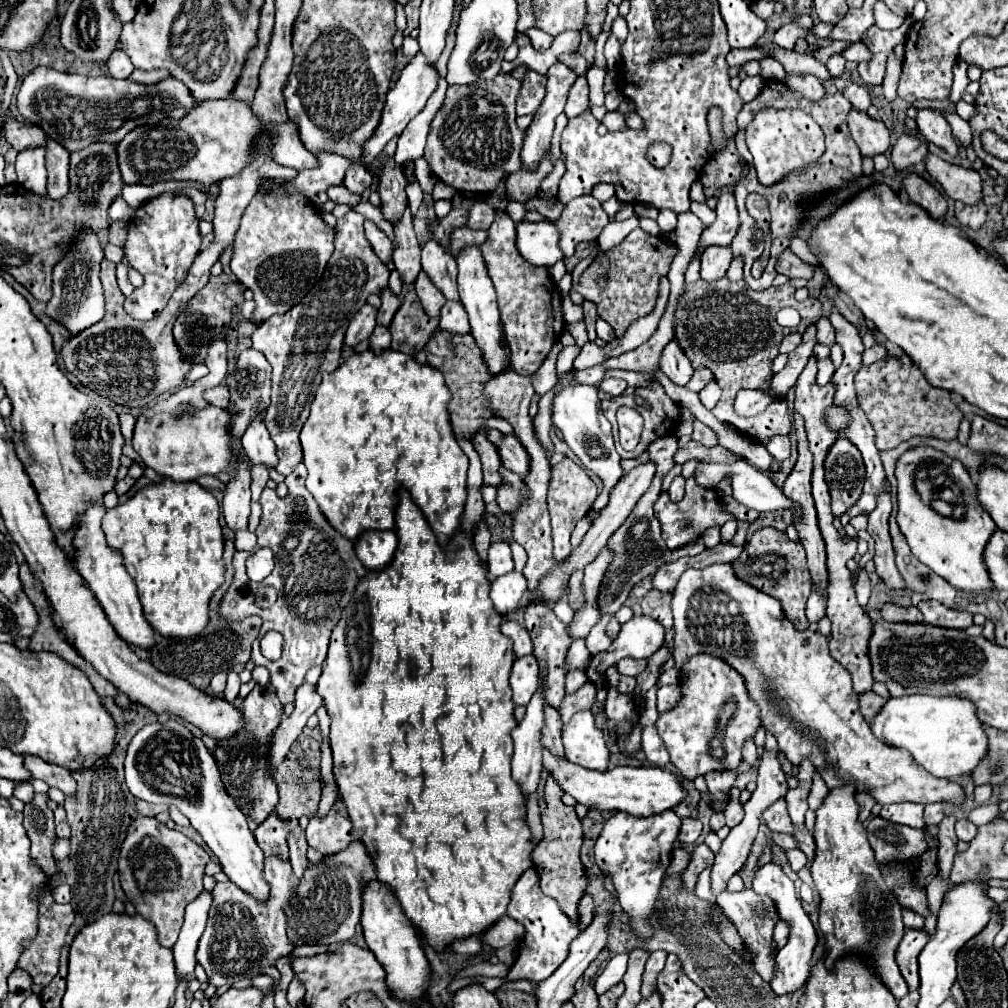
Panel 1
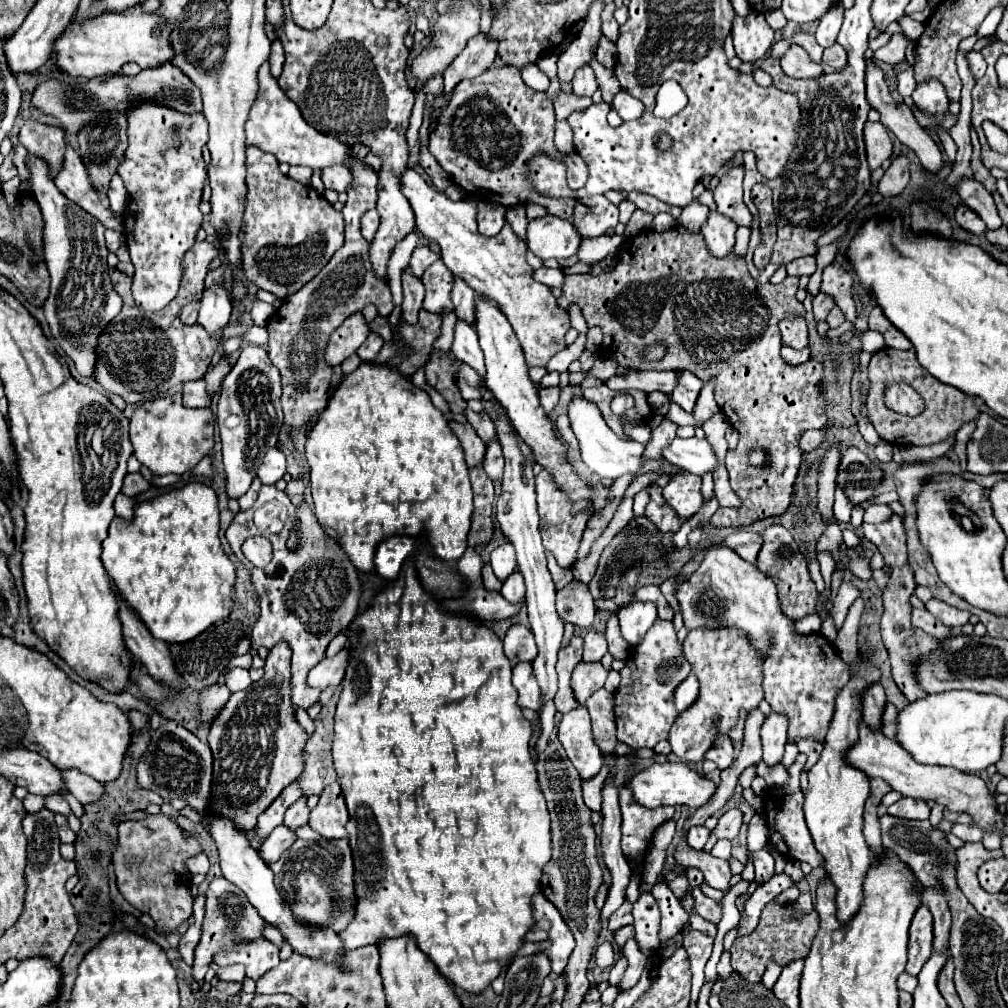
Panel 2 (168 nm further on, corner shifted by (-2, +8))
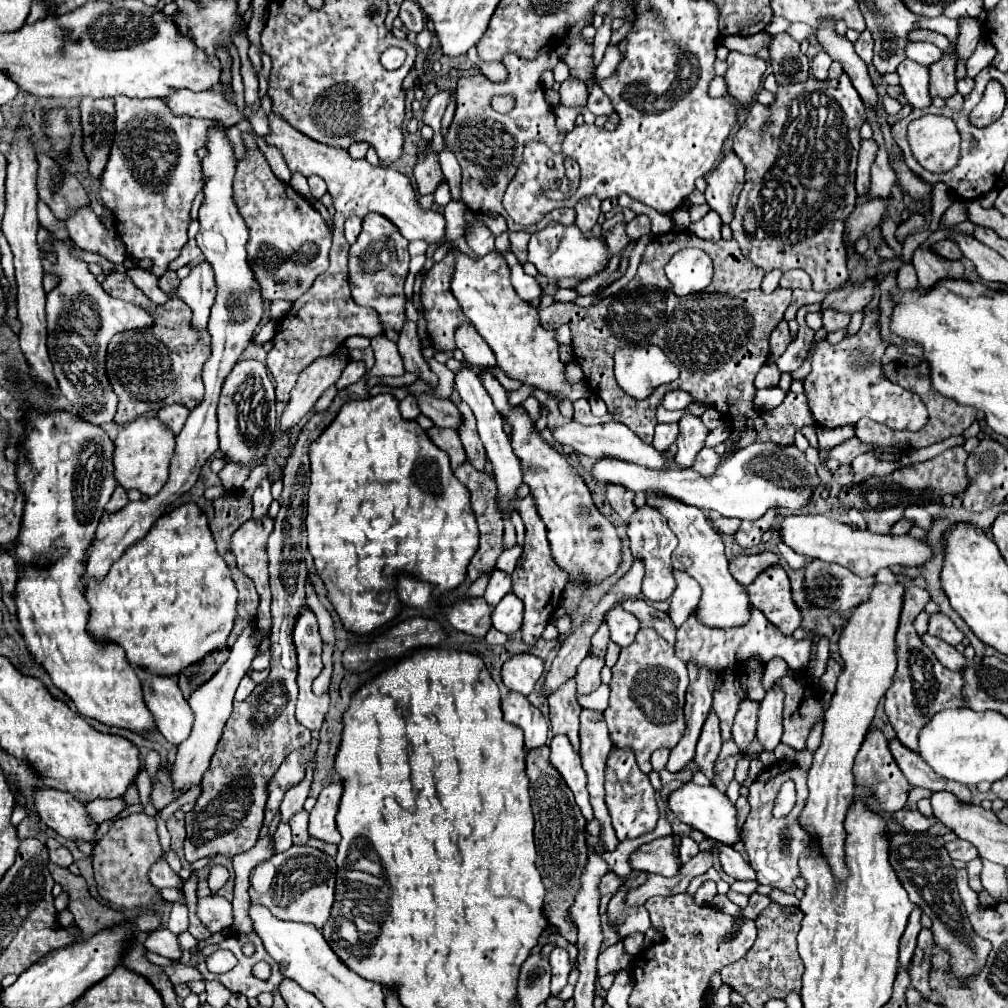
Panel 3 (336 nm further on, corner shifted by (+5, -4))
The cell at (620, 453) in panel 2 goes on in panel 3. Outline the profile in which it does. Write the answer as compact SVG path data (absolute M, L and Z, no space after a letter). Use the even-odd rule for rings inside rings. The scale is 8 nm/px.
M752 443L734 453L712 477L704 479L692 469L654 471L644 465L622 461L616 457L600 457L592 467L592 479L602 485L622 485L634 493L656 493L684 501L706 511L718 511L726 517L758 519L770 507L800 511L820 483L814 465L810 465L796 447L780 447L772 443Z

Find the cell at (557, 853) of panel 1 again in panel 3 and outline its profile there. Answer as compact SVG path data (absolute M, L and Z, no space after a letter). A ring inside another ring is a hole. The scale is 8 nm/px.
M528 763L526 773L530 777L530 797L536 819L534 837L538 849L538 871L546 887L544 915L568 943L576 945L576 925L572 925L568 909L572 907L572 901L580 891L580 877L588 861L588 847L584 841L586 819L580 813L572 791L568 789L560 773L552 767L552 763Z

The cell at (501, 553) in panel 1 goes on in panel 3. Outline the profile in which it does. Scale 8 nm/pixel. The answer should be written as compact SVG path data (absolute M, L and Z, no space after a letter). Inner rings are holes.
M494 569L492 571L492 577L490 577L490 583L486 587L486 593L484 593L484 599L494 607L500 603L500 599L510 593L510 587L512 587L512 581L510 581L510 575L502 569Z

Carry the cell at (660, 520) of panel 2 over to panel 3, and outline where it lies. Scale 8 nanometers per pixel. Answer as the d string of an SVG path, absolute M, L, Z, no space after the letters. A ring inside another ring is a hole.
M608 485L606 497L610 501L610 505L614 507L614 511L628 523L632 519L632 515L636 513L636 505L634 505L634 493L620 487L620 485Z

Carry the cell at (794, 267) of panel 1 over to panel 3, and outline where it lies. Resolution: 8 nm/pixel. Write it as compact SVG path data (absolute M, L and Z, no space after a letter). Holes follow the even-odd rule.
M802 269L796 271L786 271L780 279L780 287L788 287L788 289L810 289L812 281L808 277L808 273L804 273Z

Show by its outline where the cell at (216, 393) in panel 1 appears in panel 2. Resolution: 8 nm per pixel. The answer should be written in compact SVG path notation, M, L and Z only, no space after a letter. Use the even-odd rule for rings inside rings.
M189 381L189 383L183 383L183 391L181 391L181 397L183 397L183 405L187 407L209 407L211 405L211 397L207 395L205 391L205 381Z

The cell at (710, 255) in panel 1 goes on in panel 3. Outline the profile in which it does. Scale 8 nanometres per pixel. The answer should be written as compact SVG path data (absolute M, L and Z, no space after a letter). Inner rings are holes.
M708 213L706 217L702 217L698 223L692 223L688 229L700 237L700 239L706 239L706 241L720 241L722 235L720 235L720 227L722 227L722 221L718 217L718 213Z

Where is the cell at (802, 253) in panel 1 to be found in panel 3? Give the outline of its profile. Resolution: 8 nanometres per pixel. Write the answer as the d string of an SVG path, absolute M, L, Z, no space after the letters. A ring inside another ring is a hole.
M884 149L878 151L876 155L876 161L872 165L872 185L870 185L870 191L868 195L862 195L857 197L856 204L862 205L869 201L872 197L886 197L890 195L890 189L894 187L896 183L896 173L890 165L890 159L888 159L888 153Z

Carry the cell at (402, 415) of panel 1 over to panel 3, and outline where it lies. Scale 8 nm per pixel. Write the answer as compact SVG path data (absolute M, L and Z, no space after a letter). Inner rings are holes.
M390 393L344 403L344 407L336 415L336 419L324 429L324 433L316 441L312 441L312 445L310 445L310 491L308 491L308 507L306 509L308 509L306 531L308 531L310 555L314 557L314 565L316 565L318 573L322 575L322 579L326 583L328 599L332 601L334 609L338 611L344 627L348 631L354 631L354 633L370 633L376 627L384 625L386 621L390 621L390 619L394 619L398 615L400 605L402 605L400 599L396 597L396 589L394 589L394 575L398 571L410 571L418 579L432 583L436 587L434 589L436 597L440 597L444 591L450 591L450 589L458 587L464 581L468 561L472 559L472 555L478 549L478 527L476 527L472 507L470 507L468 489L456 479L454 471L450 469L448 455L430 441L428 433L416 421L404 419L400 415L398 399L394 395L390 395Z

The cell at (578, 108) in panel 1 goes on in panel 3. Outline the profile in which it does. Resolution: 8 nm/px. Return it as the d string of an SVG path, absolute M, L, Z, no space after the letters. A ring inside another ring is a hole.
M568 77L560 87L560 103L564 107L586 107L588 87L580 79Z

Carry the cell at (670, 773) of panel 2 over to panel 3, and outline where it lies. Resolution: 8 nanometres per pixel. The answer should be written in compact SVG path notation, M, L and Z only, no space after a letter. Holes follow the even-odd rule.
M688 781L680 789L670 791L668 805L670 805L670 811L678 817L678 821L702 831L710 839L718 839L718 841L722 841L726 845L734 845L734 843L740 841L740 829L736 825L736 807L714 785L700 787L696 783Z

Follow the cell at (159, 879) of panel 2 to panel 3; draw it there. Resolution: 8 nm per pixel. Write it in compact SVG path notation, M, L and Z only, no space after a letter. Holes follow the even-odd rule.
M132 813L124 819L114 821L110 831L94 847L92 865L100 897L124 909L138 909L138 905L146 907L162 903L164 899L160 895L160 889L156 889L148 879L148 871L160 859L160 855L162 845L158 839L154 817L146 813Z

